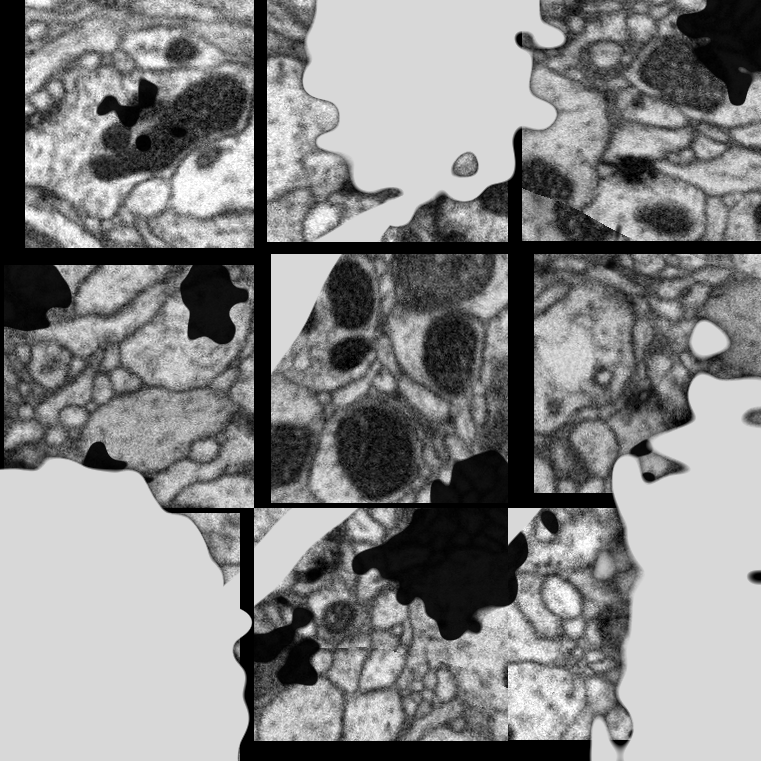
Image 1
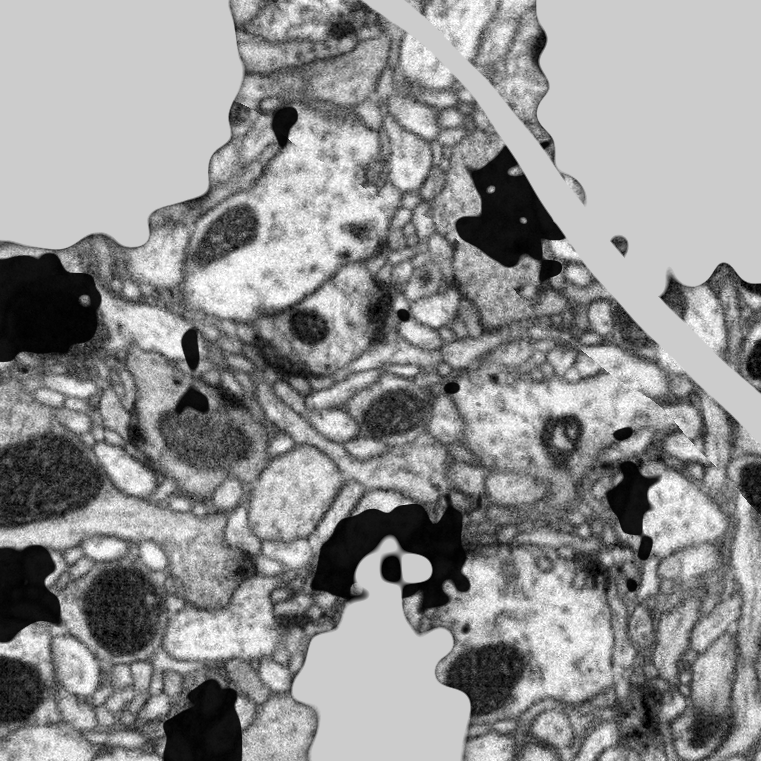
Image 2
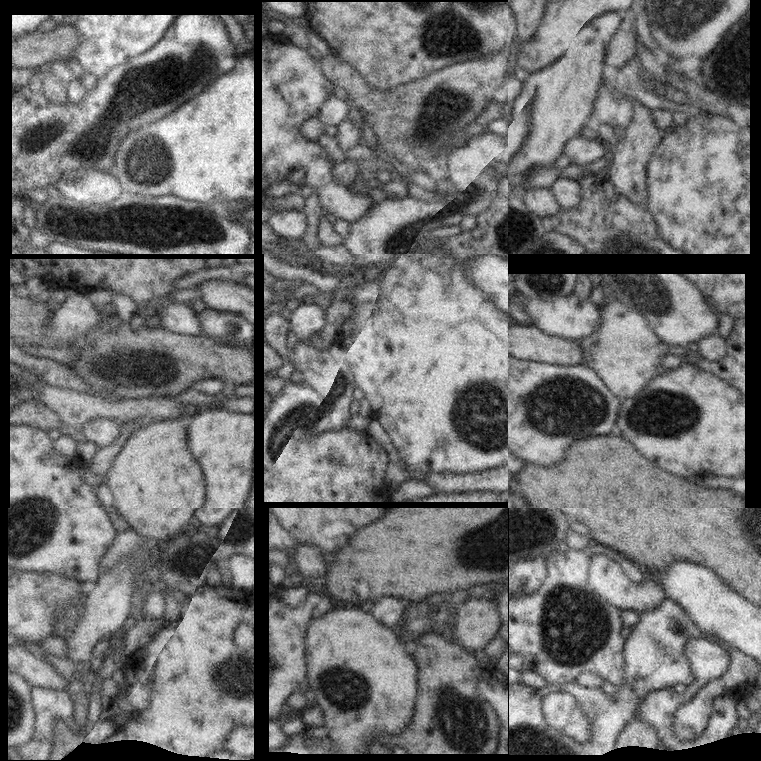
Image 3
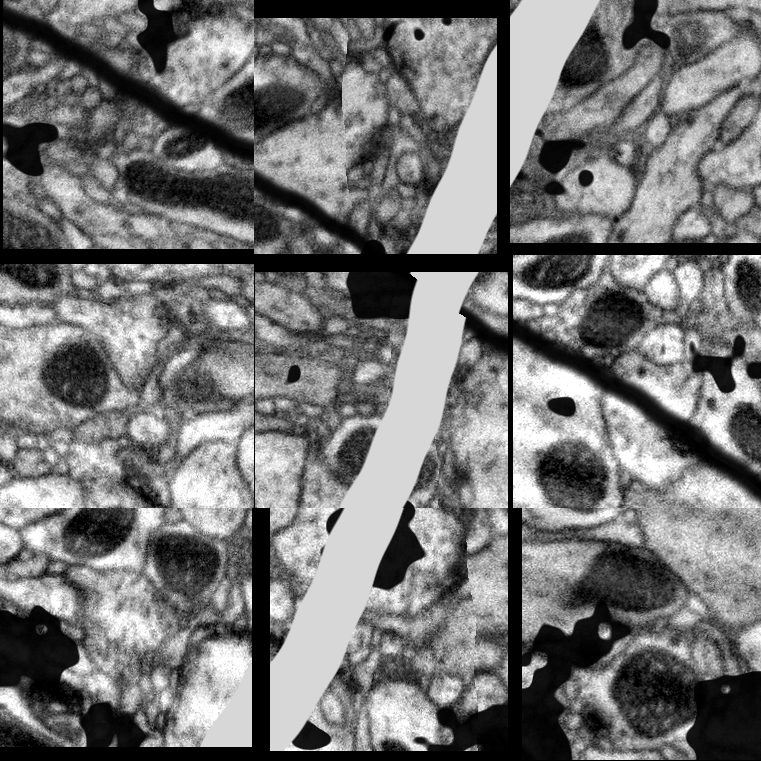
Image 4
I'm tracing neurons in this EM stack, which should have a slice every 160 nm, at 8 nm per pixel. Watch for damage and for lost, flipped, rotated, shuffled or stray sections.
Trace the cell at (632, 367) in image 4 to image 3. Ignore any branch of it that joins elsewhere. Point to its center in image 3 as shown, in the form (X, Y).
(572, 318)

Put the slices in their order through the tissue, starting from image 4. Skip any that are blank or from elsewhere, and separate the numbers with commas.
4, 3, 1, 2

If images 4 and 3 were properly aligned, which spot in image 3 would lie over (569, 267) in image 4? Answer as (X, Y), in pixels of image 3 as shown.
(474, 189)

